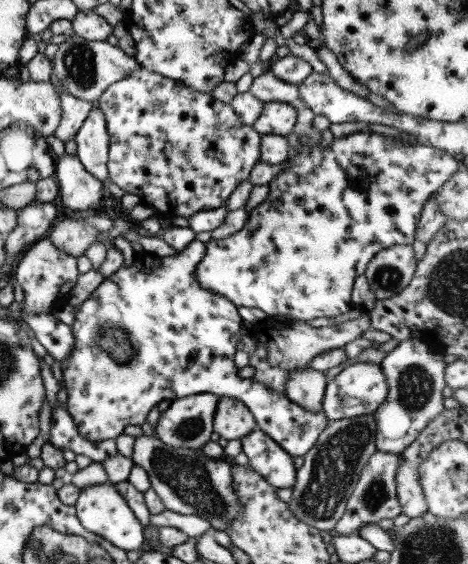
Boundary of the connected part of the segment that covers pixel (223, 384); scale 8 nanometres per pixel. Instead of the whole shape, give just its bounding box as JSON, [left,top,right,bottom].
[59,240,328,457]

